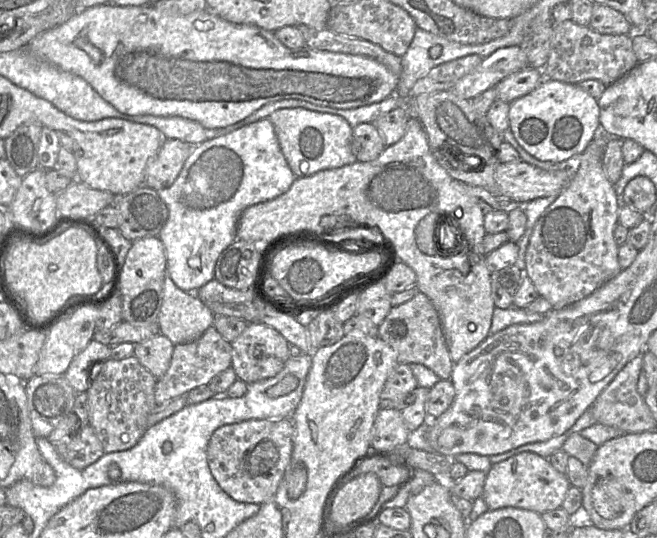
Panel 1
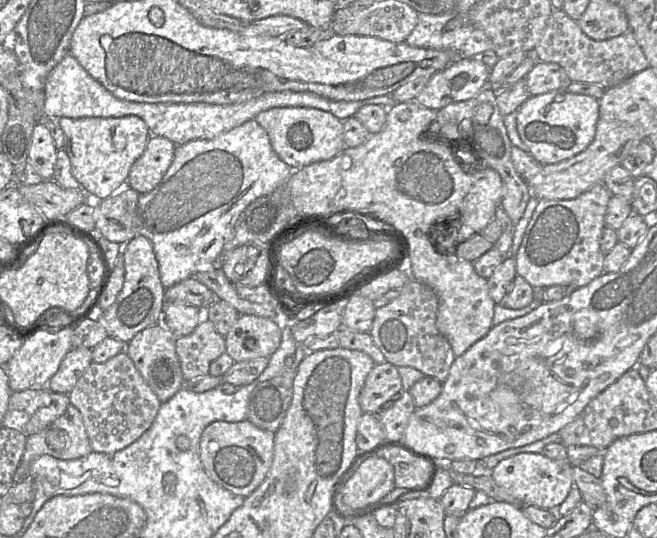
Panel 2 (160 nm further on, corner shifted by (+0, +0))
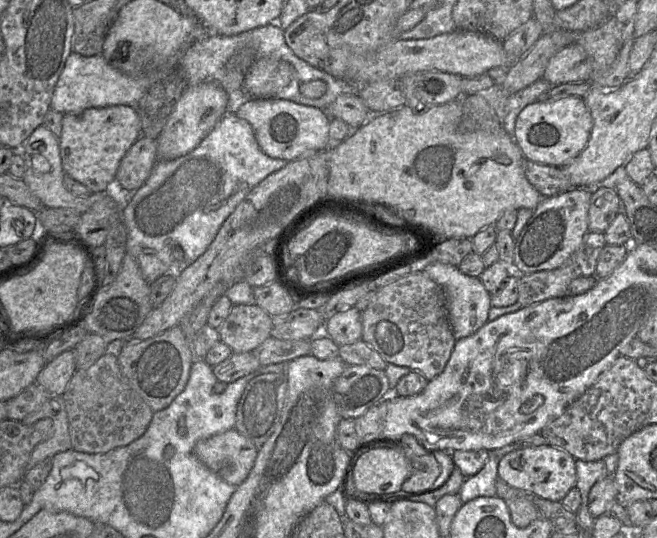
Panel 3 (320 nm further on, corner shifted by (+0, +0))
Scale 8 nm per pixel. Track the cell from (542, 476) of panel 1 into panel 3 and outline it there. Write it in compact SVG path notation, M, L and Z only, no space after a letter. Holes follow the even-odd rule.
M544 444L537 447L515 449L498 464L498 478L508 485L551 501L561 501L576 484L576 459L568 452Z

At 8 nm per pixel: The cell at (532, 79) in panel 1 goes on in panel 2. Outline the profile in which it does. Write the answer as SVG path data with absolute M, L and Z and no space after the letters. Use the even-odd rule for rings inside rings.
M536 61L525 77L530 95L564 89L570 81L564 69L556 63Z

